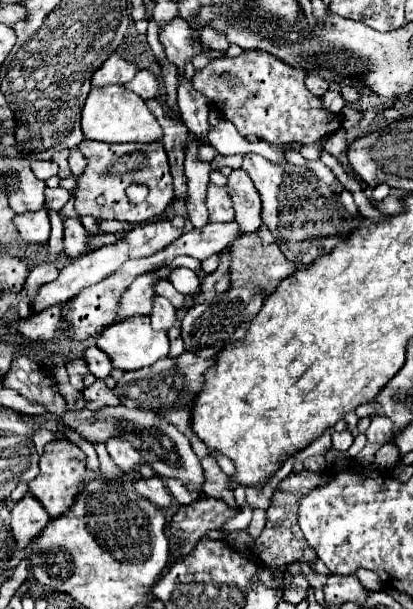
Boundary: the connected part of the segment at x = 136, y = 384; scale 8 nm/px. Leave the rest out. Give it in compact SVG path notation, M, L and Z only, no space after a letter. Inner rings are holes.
M183 351L179 357L165 357L159 359L157 363L149 365L149 367L141 367L135 371L125 373L119 381L117 381L117 397L121 399L121 403L125 407L131 409L151 409L155 411L159 417L167 419L169 423L173 423L189 441L191 447L195 451L195 455L201 459L209 453L209 447L197 439L195 431L191 429L191 411L195 405L197 395L201 393L203 385L205 385L205 371L215 363L215 359L203 359L197 353L191 351Z

